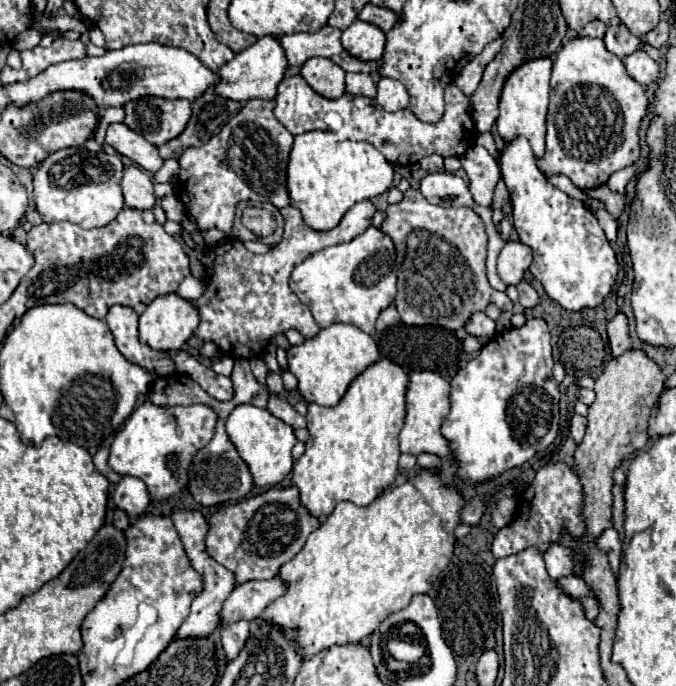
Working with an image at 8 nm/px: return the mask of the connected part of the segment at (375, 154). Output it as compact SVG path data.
M304 132L294 136L294 146L290 150L290 160L288 160L288 170L286 170L286 182L288 182L288 194L292 200L292 206L296 206L302 214L302 220L308 228L324 232L332 230L340 218L356 204L366 198L376 198L378 194L386 192L392 186L392 164L368 142L336 142L332 132Z

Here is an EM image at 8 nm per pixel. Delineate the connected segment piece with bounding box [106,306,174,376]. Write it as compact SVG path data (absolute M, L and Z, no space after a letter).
M112 306L106 314L106 322L114 334L118 350L148 370L156 370L160 376L174 372L174 360L166 352L166 356L156 356L156 352L142 344L138 338L138 314L130 306Z

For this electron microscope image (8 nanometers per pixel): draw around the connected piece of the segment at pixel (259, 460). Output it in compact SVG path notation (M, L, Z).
M252 404L236 406L226 420L226 432L248 464L256 486L274 486L290 474L294 464L292 448L298 440L294 436L294 428L276 418L268 408L258 408Z

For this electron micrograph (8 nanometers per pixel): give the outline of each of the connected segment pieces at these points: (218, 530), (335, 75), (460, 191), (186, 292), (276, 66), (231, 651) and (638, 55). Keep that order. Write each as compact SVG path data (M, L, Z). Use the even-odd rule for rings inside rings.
M296 486L270 488L264 494L228 504L214 512L210 518L206 548L216 562L236 574L238 584L248 580L270 580L278 574L282 564L300 552L310 532L318 526L320 520L300 502L300 492Z
M310 58L302 64L300 76L324 98L336 100L344 94L344 70L328 58Z
M434 172L422 178L420 192L430 204L438 206L470 206L472 196L468 184L452 172Z
M188 276L188 278L180 284L178 292L180 292L180 296L184 296L184 298L188 298L188 300L196 300L196 298L200 298L200 296L204 294L204 280L202 280L202 278Z
M264 36L256 44L234 54L234 58L230 62L220 66L218 82L214 84L214 92L224 98L236 100L236 102L248 102L252 98L272 100L276 96L276 88L282 80L286 66L288 66L286 56L284 56L284 50L280 48L278 40L274 36Z
M236 620L232 624L222 624L220 636L222 636L222 648L228 656L228 660L232 660L238 656L240 648L244 648L244 644L250 636L250 622L248 620Z
M640 48L636 52L632 52L632 54L628 54L624 58L624 64L626 64L628 74L636 82L640 82L642 86L648 86L648 84L658 80L658 72L660 72L658 64L644 50L640 50Z

